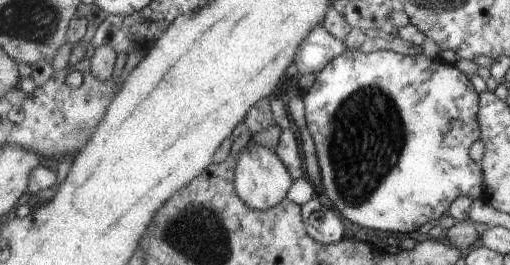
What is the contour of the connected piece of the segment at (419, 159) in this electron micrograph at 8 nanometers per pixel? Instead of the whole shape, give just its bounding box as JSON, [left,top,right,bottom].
[303,50,488,234]

